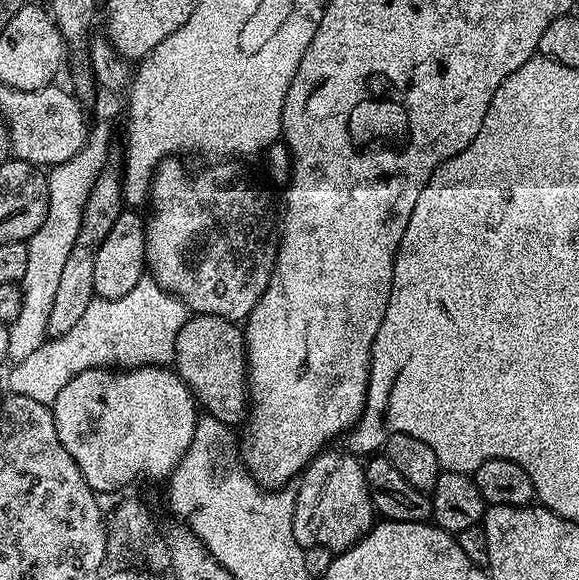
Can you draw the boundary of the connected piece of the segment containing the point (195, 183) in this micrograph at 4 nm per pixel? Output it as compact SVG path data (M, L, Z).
M170 157L159 164L157 170L154 171L149 195L147 198L148 206L153 206L147 214L147 222L145 225L145 261L147 264L148 274L169 294L181 300L190 312L199 315L214 315L215 317L223 317L234 321L244 321L249 318L251 309L255 309L255 305L259 301L259 297L263 297L263 293L267 289L267 281L271 281L271 273L273 266L277 260L278 240L275 238L275 227L273 231L273 203L269 200L269 195L240 167L237 161L213 161L202 169L198 175L193 175L189 179L189 175L185 172L184 162L178 161L176 158Z

